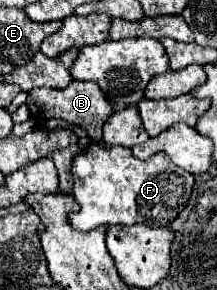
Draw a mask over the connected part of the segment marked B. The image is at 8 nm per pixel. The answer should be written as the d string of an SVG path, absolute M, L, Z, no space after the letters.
M72 81L64 89L32 89L28 93L28 107L32 115L44 117L44 119L64 119L70 125L76 125L88 133L90 141L102 141L102 127L106 119L112 115L112 105L108 103L106 95L102 95L102 89L96 83L82 83Z

